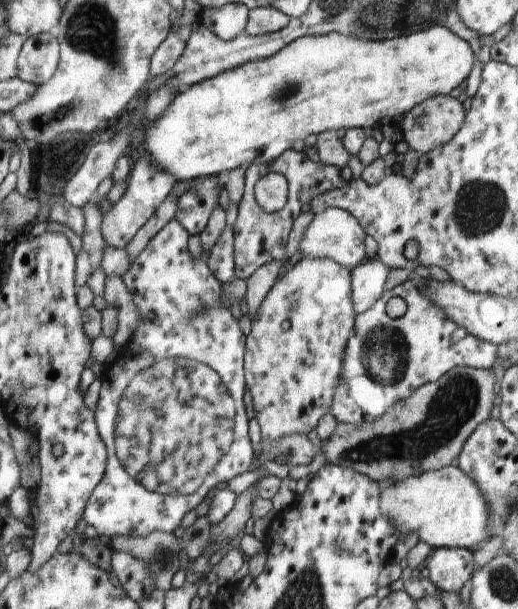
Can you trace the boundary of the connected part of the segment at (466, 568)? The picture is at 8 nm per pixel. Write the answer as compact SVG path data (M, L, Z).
M435 548L426 558L428 579L439 592L459 593L474 573L473 553L469 549Z

